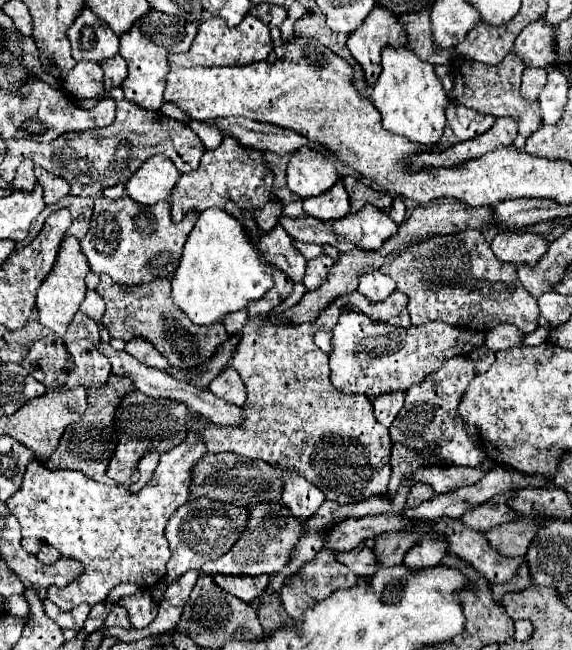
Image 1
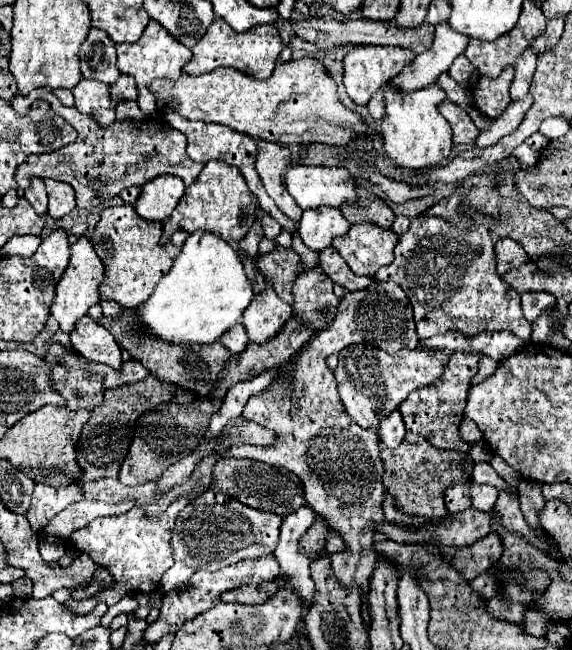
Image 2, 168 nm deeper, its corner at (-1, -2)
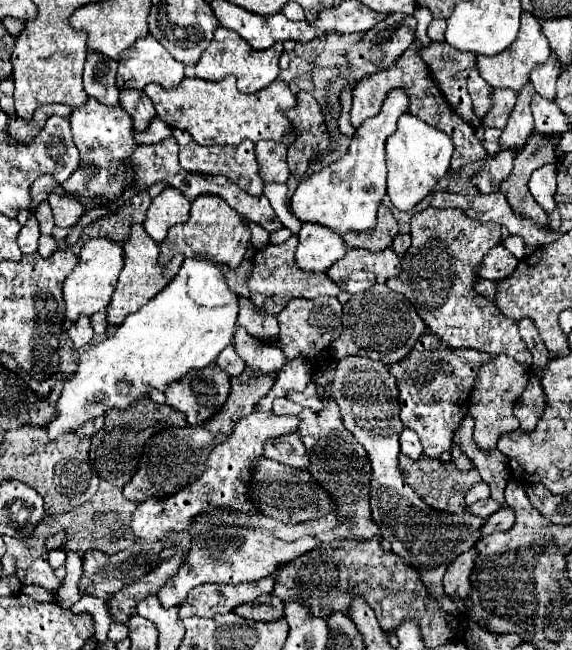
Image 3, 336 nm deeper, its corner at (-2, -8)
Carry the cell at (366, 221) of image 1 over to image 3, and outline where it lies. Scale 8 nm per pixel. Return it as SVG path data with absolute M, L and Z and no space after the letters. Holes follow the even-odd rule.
M389 246L379 252L367 252L365 248L349 248L349 252L329 268L331 280L349 294L363 292L373 284L395 278L401 272L399 256Z

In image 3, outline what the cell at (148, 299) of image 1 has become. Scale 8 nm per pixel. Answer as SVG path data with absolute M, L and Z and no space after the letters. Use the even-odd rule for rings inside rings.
M213 362L201 370L189 370L181 380L171 382L165 388L165 398L171 408L185 412L187 422L195 426L221 410L229 394L229 380L231 376Z

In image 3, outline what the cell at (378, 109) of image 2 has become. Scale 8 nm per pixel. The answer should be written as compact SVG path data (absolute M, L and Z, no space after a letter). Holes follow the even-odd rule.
M393 88L379 114L365 120L351 140L347 154L331 165L299 180L295 194L291 196L291 212L301 222L317 222L331 230L345 234L347 230L369 230L375 226L377 206L385 196L385 140L395 130L399 116L409 108L409 96L405 88Z

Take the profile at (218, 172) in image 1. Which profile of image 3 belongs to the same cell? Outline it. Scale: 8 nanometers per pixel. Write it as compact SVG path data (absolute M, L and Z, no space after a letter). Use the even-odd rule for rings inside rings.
M201 194L191 202L191 212L189 220L177 226L169 228L167 238L159 244L161 254L159 254L159 264L167 264L177 252L183 256L209 256L217 260L219 264L229 264L231 268L239 266L247 248L251 244L251 230L243 216L235 212L223 198L213 196L213 194Z

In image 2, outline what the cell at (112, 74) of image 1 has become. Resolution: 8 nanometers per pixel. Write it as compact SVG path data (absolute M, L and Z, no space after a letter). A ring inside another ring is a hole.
M120 74L118 82L110 88L110 96L112 96L114 104L124 102L124 100L136 100L138 98L138 90L136 90L134 78L128 76L128 74Z

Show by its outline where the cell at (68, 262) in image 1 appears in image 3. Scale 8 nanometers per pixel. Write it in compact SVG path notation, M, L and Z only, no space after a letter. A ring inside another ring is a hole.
M91 238L81 246L79 262L75 270L63 284L63 300L65 300L65 320L75 322L81 314L91 316L99 310L105 310L111 302L117 276L123 268L123 252L119 242L111 242L105 238Z

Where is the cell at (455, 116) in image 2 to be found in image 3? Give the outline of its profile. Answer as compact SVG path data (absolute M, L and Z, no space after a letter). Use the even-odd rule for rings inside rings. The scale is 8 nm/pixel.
M417 6L413 14L417 20L417 28L415 30L415 44L413 48L407 48L397 60L393 66L389 68L379 68L377 72L361 78L355 86L353 86L353 108L351 108L351 124L353 128L359 128L359 124L363 120L367 120L369 116L375 116L387 96L387 92L391 88L405 88L409 98L411 98L411 104L409 104L409 112L415 112L415 116L419 116L421 120L425 120L427 124L443 130L445 134L451 136L453 144L455 144L455 152L453 152L453 160L451 160L451 168L461 168L469 162L475 162L475 160L481 160L487 156L481 140L475 136L475 130L471 128L469 122L465 122L459 114L453 112L453 108L447 104L447 100L443 98L441 90L437 88L435 80L429 76L429 68L427 64L419 58L417 50L421 44L427 44L431 40L427 36L427 29L433 20L430 10L426 7Z

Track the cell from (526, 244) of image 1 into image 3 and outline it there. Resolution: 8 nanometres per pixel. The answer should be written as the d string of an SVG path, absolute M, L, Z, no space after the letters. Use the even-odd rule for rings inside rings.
M497 244L485 256L483 266L479 268L479 276L487 278L487 280L501 280L501 278L509 276L517 268L517 264L519 264L519 260L503 244Z

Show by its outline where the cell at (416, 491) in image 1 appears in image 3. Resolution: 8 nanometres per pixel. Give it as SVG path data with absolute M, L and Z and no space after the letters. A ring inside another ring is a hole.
M399 454L399 470L405 482L425 500L425 504L429 504L435 510L453 512L453 514L461 514L465 510L465 492L473 484L481 482L481 474L475 466L471 466L467 472L461 472L453 462L443 462L439 458L429 458L425 454L421 454L417 460Z

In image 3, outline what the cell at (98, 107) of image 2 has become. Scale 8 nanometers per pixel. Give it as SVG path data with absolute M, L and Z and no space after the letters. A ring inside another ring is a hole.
M89 98L81 108L73 108L69 122L75 144L81 152L81 164L73 176L63 182L63 188L81 196L97 196L97 192L113 192L113 188L121 188L119 184L129 184L131 176L127 156L137 146L129 114L121 106L107 106L95 98Z

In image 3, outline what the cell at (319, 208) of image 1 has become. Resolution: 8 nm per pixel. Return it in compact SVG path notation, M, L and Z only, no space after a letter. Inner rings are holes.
M305 222L299 232L299 246L295 260L305 270L325 272L331 268L333 262L345 256L345 252L347 246L337 232L321 224Z

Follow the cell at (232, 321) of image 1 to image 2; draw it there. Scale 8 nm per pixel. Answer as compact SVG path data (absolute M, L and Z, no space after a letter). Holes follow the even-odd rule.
M238 324L232 330L228 330L224 338L220 338L220 344L224 344L232 354L242 354L242 350L248 346L248 336L244 326Z

